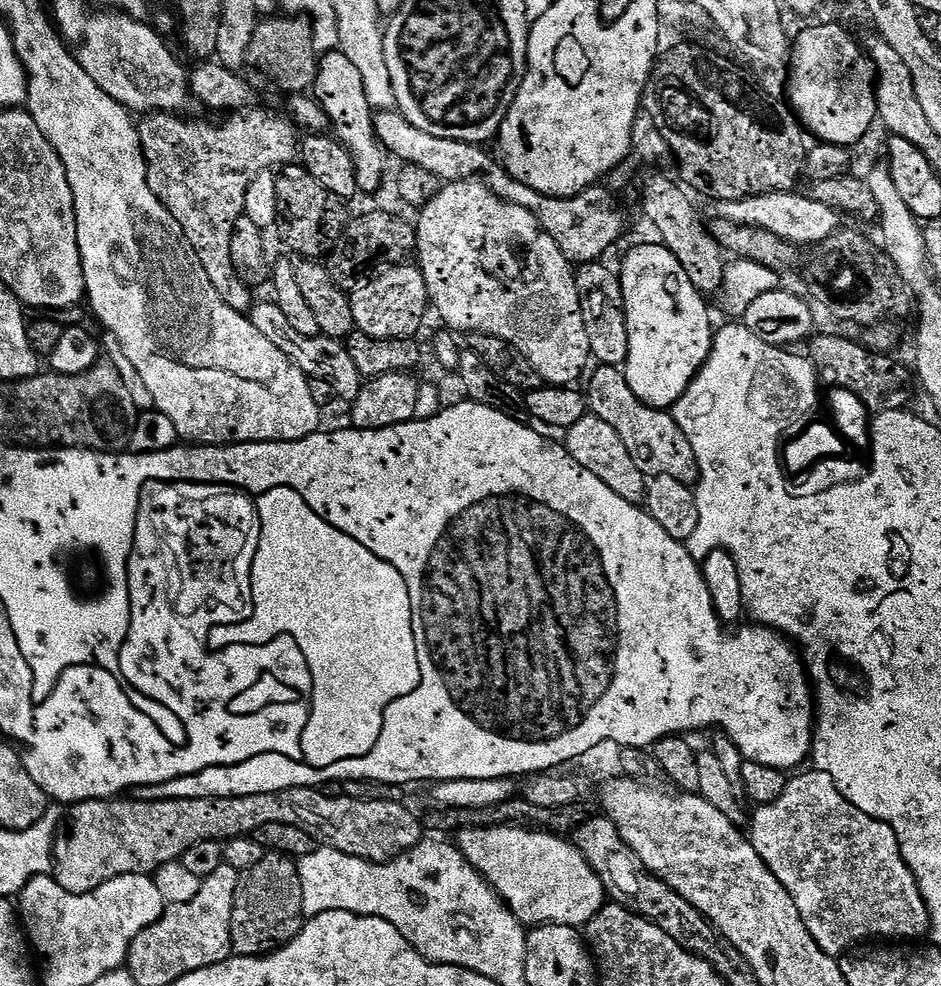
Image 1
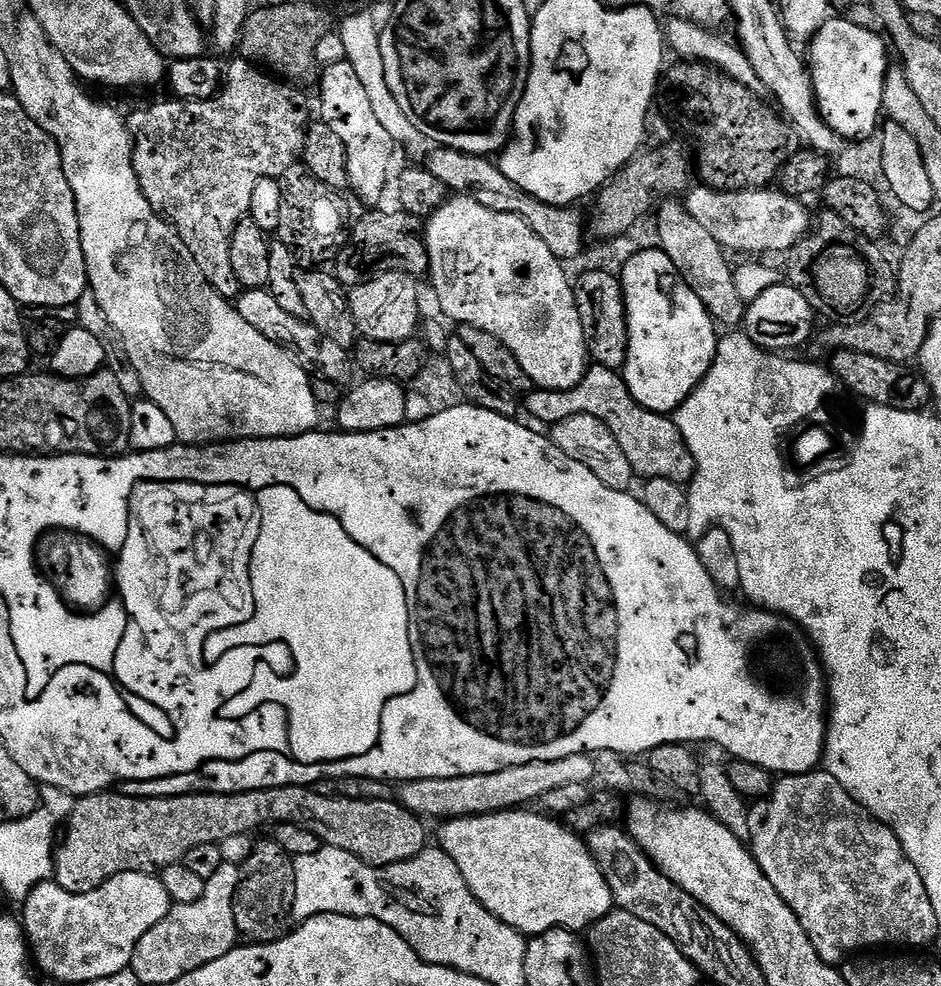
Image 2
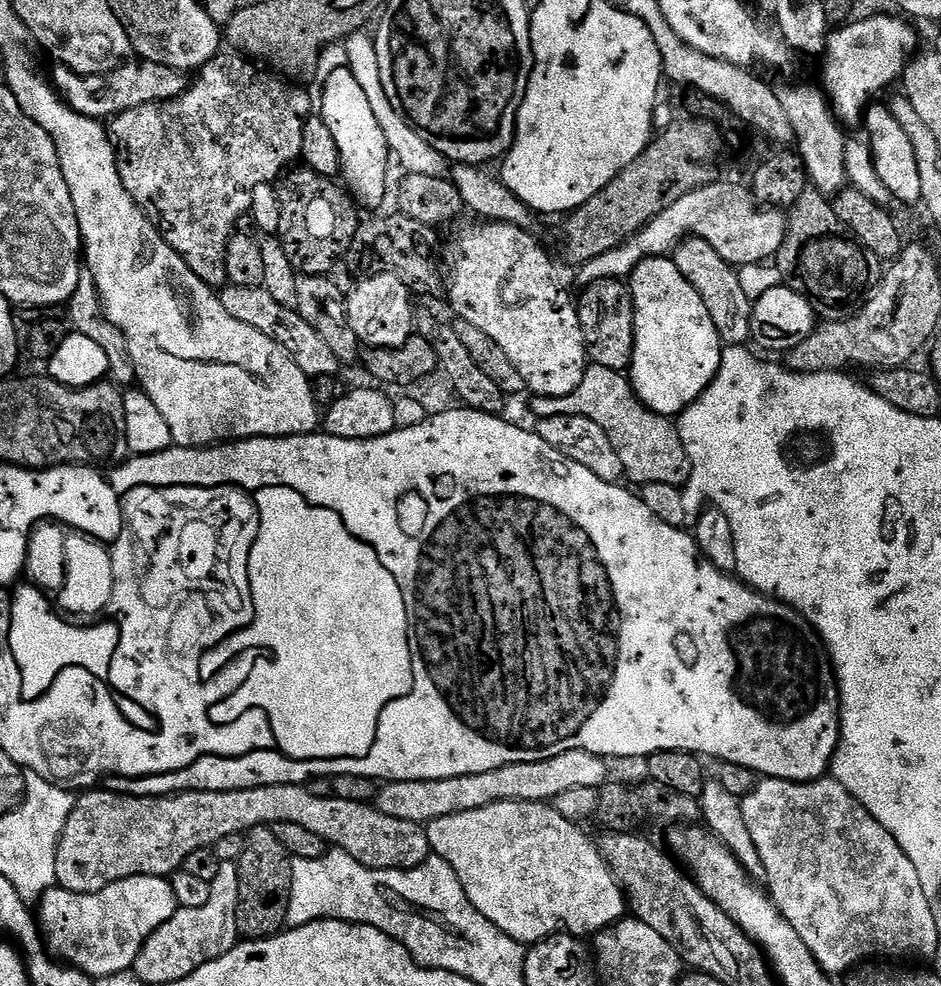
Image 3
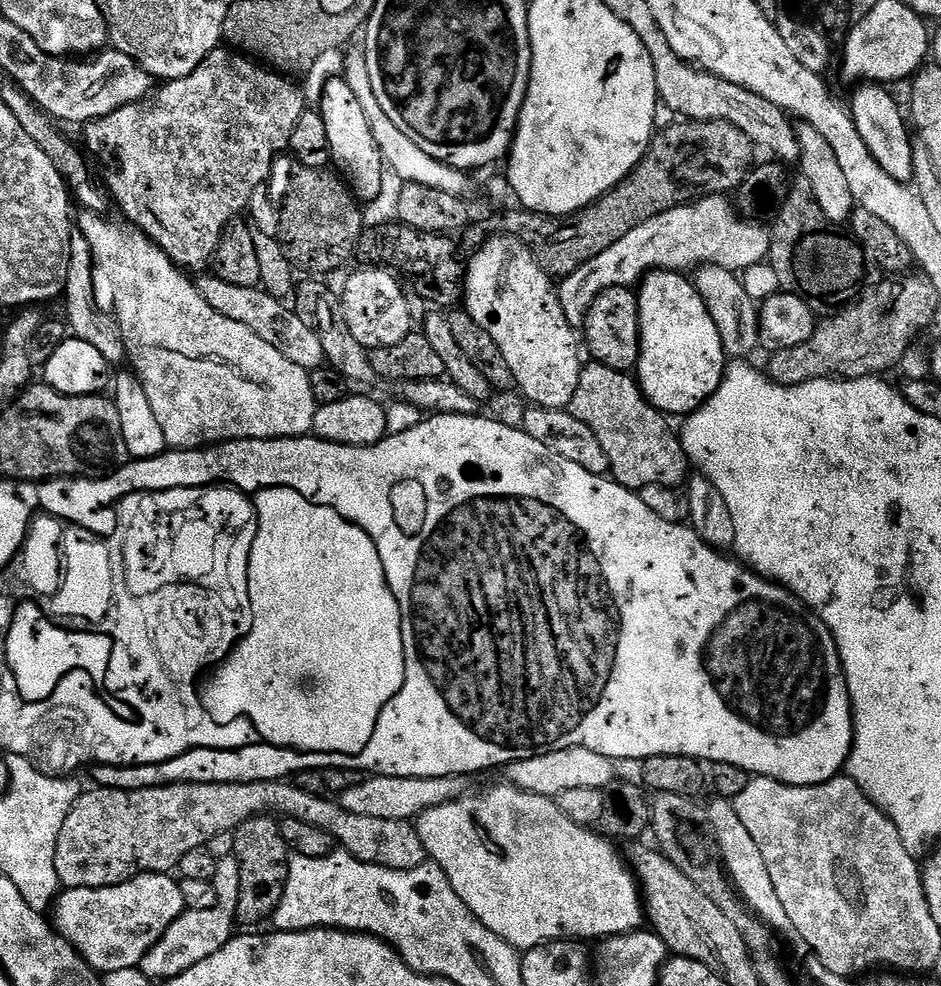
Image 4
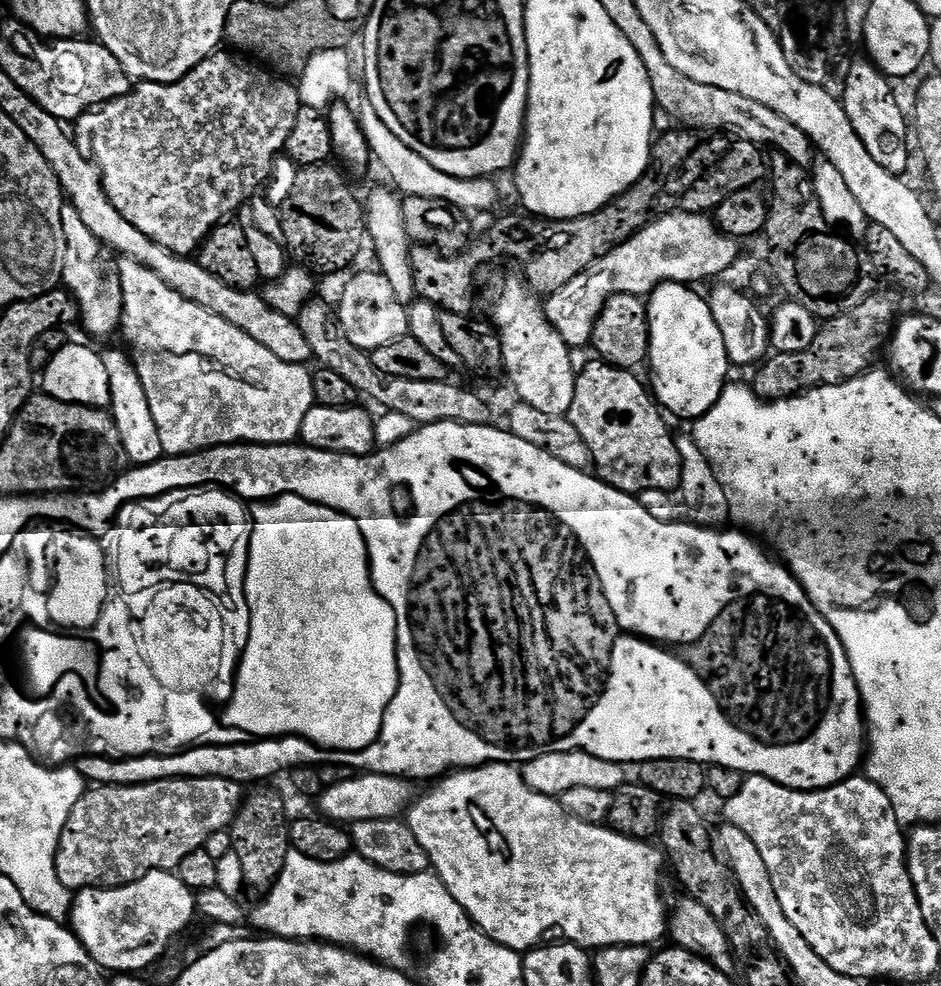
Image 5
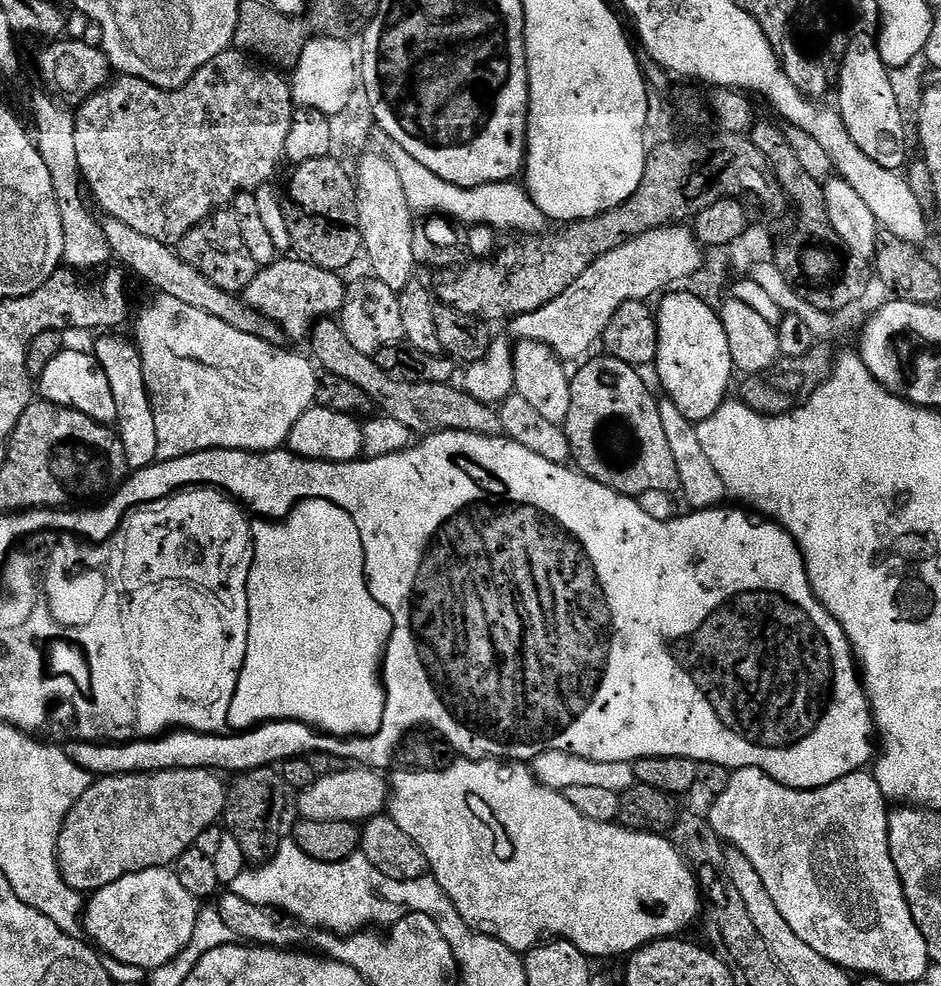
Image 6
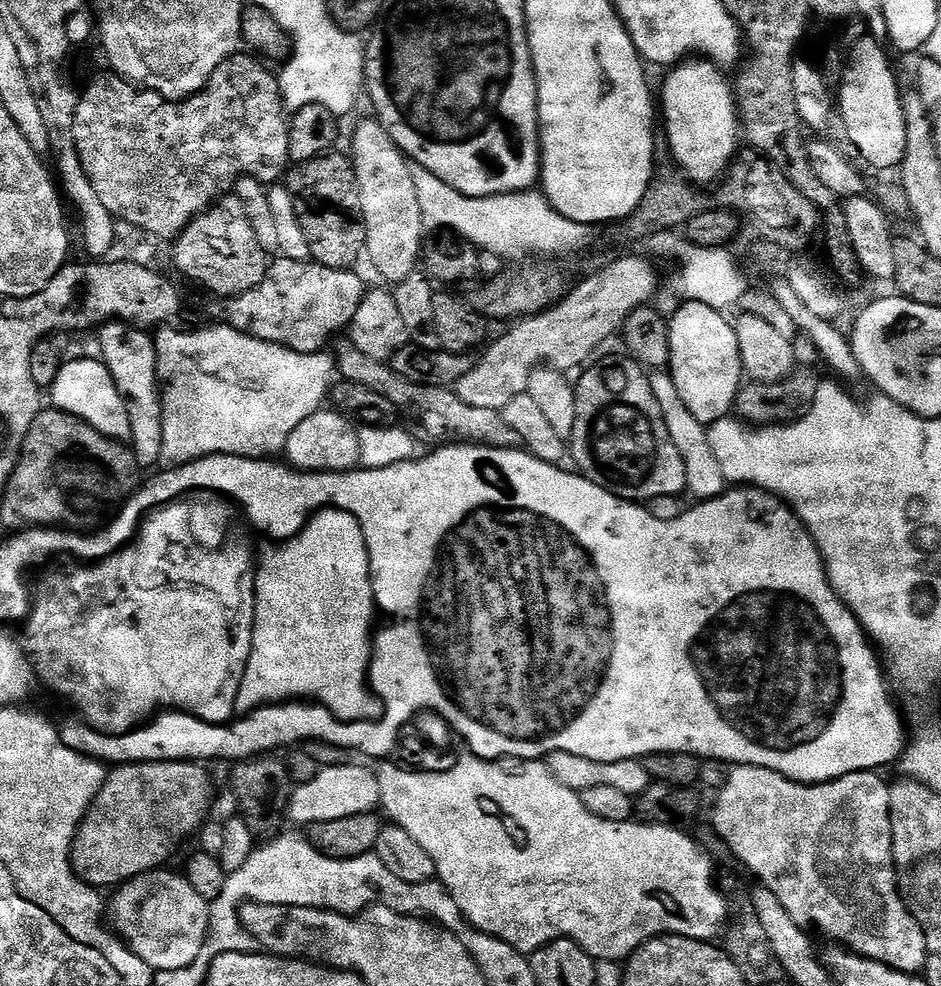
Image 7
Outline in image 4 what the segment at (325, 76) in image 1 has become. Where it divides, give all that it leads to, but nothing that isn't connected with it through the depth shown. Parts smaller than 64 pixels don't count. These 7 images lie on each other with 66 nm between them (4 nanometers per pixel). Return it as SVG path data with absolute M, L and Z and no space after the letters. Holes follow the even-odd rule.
M338 74L327 82L318 111L322 122L326 122L326 134L330 138L330 160L335 171L352 189L357 201L378 199L384 192L384 155L374 138L372 123L366 118L366 110L362 110L358 94L354 94L343 75Z

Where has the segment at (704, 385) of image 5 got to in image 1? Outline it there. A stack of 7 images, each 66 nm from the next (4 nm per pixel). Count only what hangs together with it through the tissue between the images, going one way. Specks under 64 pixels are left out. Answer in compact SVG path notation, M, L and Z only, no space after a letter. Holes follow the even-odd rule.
M666 245L638 246L624 256L619 274L624 299L625 328L629 334L629 354L622 365L622 371L630 390L646 406L671 409L672 405L686 394L690 382L700 372L712 349L714 323L708 313L705 293L690 282L690 274L682 270L682 262Z

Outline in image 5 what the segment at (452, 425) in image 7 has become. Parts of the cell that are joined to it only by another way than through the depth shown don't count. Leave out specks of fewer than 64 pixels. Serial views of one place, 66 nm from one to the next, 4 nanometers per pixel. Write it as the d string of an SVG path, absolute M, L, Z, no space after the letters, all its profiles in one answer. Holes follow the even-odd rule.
M313 298L298 317L302 334L310 342L310 348L317 365L334 370L334 374L342 374L350 386L354 386L361 397L369 396L381 409L406 414L413 425L423 426L437 424L438 422L458 422L478 426L479 424L492 424L492 412L488 404L476 392L468 388L459 388L448 380L438 382L410 382L410 378L388 378L374 366L371 355L363 352L340 328L337 313L324 300Z

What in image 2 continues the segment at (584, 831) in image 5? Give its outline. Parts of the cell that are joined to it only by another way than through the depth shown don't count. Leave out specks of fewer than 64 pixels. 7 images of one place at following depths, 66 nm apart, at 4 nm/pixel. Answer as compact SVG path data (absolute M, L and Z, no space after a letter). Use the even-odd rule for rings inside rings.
M532 810L445 820L439 825L438 846L454 858L478 902L525 937L541 936L551 928L591 928L614 908L602 870L588 853L587 843L559 819L528 811Z

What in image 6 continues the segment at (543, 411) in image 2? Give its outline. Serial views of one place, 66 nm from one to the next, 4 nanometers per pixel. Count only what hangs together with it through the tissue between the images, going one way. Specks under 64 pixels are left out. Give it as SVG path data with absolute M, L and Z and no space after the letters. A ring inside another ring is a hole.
M607 354L599 355L585 359L570 380L572 401L566 431L575 467L623 496L638 498L646 490L675 493L680 479L662 430L657 399L635 367Z

